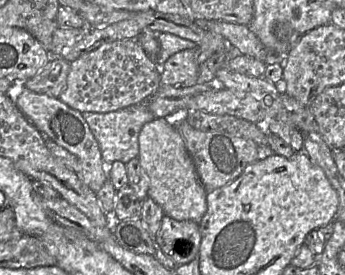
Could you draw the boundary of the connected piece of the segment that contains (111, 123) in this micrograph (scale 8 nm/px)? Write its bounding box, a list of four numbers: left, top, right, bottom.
[82,101,156,166]

